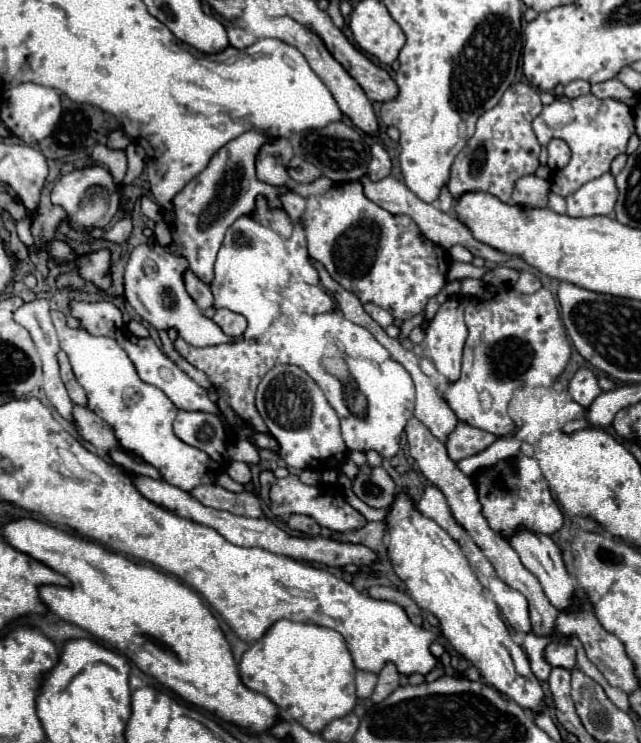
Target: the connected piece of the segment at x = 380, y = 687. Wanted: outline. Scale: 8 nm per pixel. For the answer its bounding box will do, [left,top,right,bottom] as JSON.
[372,664,400,704]

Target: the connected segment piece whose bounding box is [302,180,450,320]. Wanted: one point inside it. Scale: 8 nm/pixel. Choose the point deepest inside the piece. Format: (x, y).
(381, 257)

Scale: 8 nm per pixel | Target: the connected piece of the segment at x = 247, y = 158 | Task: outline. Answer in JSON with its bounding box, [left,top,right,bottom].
[172,130,290,284]

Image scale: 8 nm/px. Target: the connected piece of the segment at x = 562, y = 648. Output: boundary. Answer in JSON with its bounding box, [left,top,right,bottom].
[546,642,576,670]

